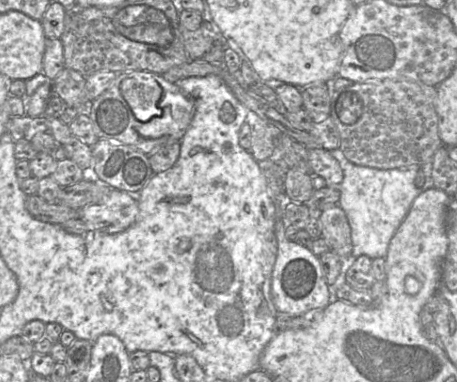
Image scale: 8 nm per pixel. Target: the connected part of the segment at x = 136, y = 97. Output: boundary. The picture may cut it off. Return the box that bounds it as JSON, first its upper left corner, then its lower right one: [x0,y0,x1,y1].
[120,71,162,122]

